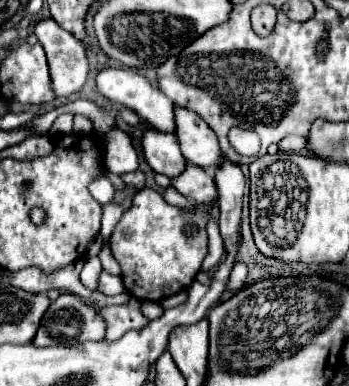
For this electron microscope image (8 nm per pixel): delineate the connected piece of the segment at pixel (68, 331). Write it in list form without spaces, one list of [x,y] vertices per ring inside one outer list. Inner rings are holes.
[[[64,293],[60,295],[48,309],[48,313],[44,315],[44,321],[40,323],[40,329],[34,337],[34,345],[36,347],[72,347],[80,341],[100,341],[106,335],[106,323],[102,319],[102,315],[92,307],[86,305],[80,297]]]

